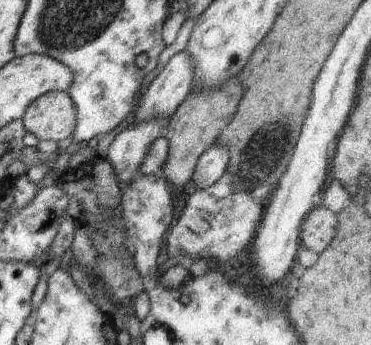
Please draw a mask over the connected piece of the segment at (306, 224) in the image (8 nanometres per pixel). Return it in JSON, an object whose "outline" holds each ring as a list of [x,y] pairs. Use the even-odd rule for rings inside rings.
{"outline":[[[320,204],[305,217],[301,225],[300,243],[316,253],[322,253],[336,235],[338,218]]]}

